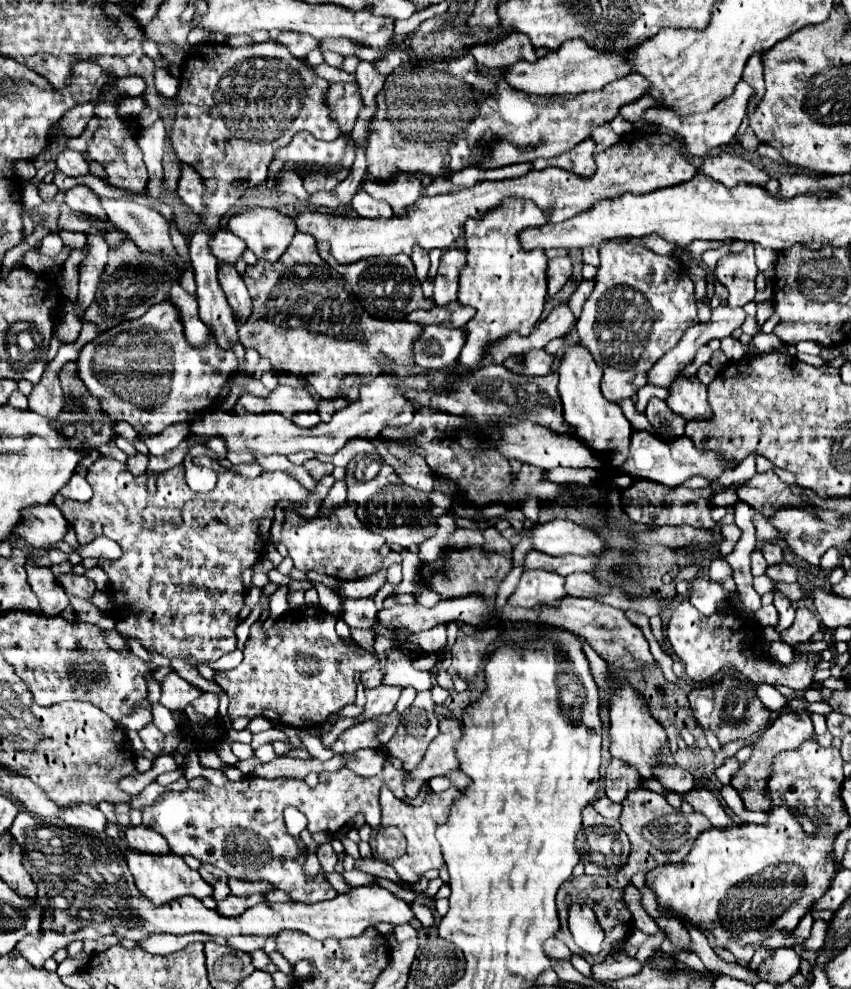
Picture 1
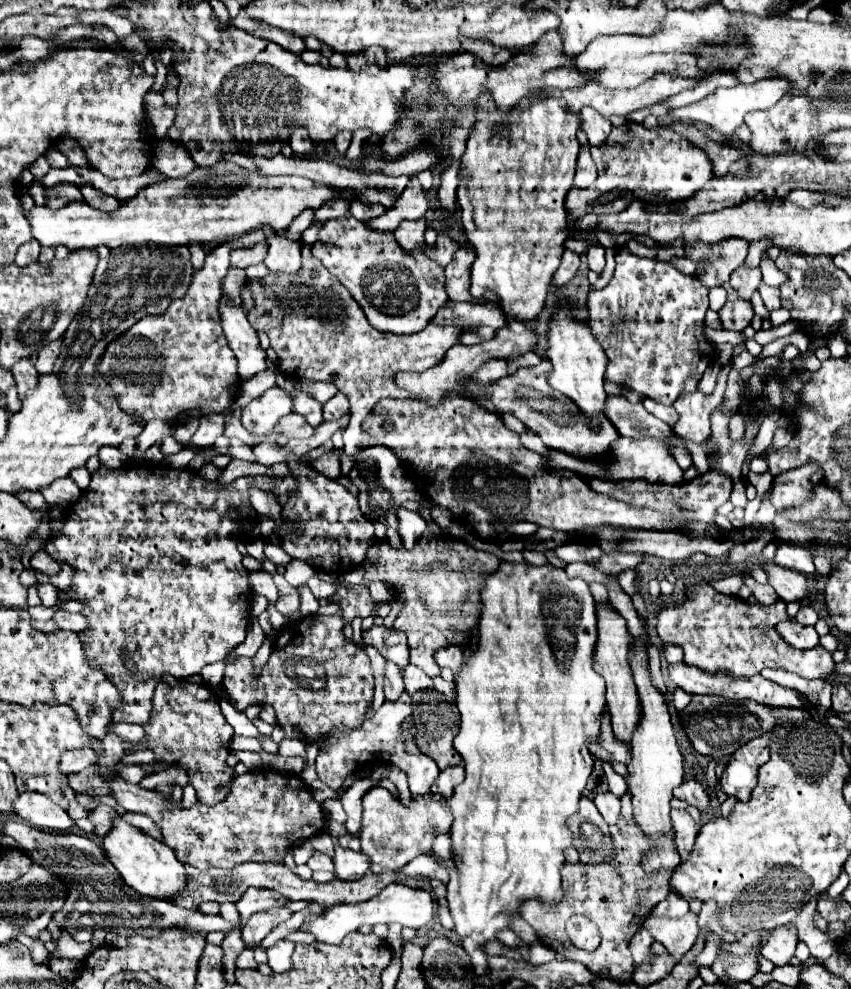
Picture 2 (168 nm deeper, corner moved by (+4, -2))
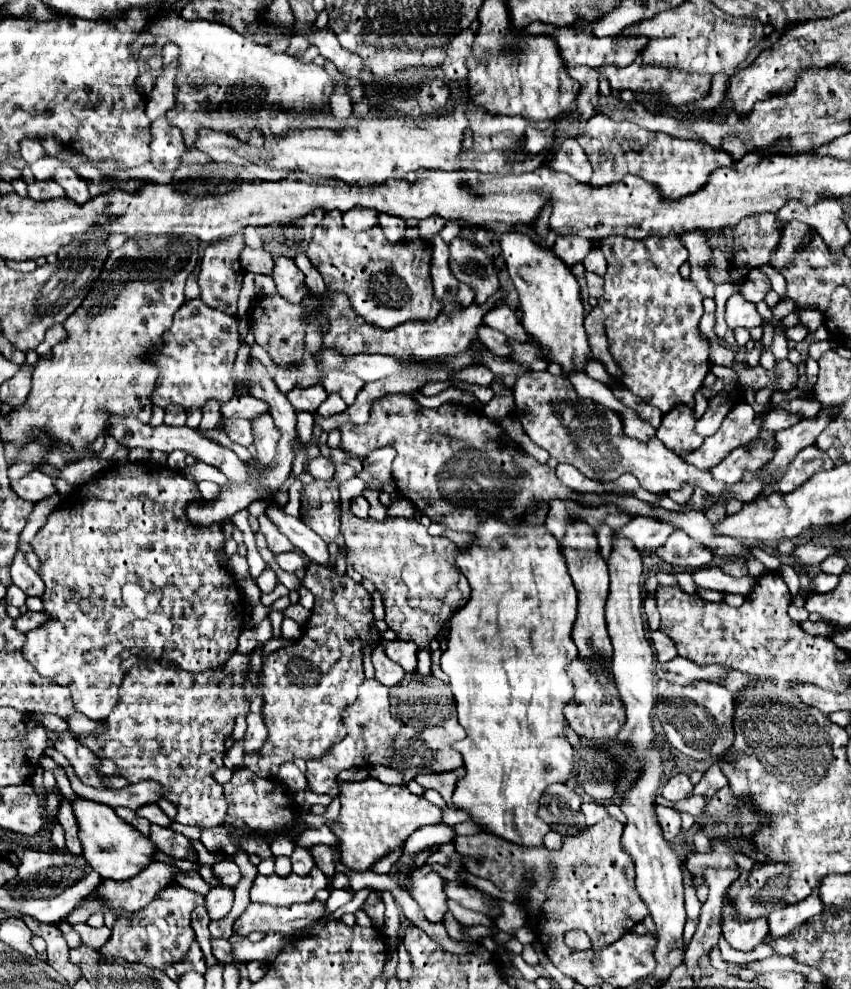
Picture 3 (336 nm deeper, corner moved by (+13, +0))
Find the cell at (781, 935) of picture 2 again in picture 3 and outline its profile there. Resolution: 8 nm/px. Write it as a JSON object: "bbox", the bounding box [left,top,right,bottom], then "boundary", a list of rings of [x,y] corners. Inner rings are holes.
{"bbox":[769,894,823,938],"boundary":[[[817,894],[807,896],[801,902],[795,902],[793,906],[785,906],[785,908],[777,908],[769,914],[769,930],[773,938],[781,938],[785,934],[789,934],[789,930],[793,930],[795,926],[801,926],[805,920],[809,920],[811,916],[819,914],[823,910],[823,902]]]}

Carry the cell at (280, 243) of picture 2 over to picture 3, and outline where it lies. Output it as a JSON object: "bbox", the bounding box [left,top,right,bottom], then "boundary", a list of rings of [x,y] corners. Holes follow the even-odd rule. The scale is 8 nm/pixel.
{"bbox":[273,256,307,304],"boundary":[[[275,256],[275,268],[273,268],[273,280],[277,284],[277,294],[283,296],[291,304],[301,304],[307,296],[305,288],[305,276],[295,266],[291,258]]]}

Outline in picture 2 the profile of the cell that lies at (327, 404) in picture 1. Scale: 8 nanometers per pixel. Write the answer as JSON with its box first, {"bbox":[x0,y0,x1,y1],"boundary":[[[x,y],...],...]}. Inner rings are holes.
{"bbox":[324,392,348,420],"boundary":[[[338,392],[324,404],[324,420],[340,420],[348,414],[348,398]]]}

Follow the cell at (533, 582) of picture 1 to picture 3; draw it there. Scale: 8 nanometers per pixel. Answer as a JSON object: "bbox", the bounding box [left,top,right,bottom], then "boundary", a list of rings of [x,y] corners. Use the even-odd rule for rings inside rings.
{"bbox":[441,518,577,846],"boundary":[[[523,518],[517,524],[507,524],[505,520],[485,520],[479,524],[477,532],[475,532],[475,540],[471,544],[465,546],[465,550],[461,550],[455,558],[459,570],[465,574],[465,578],[469,580],[471,586],[471,596],[469,602],[459,608],[449,622],[449,638],[447,638],[447,650],[441,656],[441,668],[443,672],[449,676],[449,684],[453,690],[453,696],[457,700],[457,714],[459,714],[459,724],[465,728],[467,736],[459,742],[453,744],[455,750],[459,750],[463,754],[465,760],[465,778],[461,778],[457,782],[455,794],[453,794],[453,804],[461,810],[471,812],[473,820],[481,822],[483,828],[487,832],[493,832],[495,836],[501,836],[509,842],[515,844],[523,844],[523,846],[541,846],[543,844],[543,836],[551,830],[543,820],[537,818],[537,808],[539,808],[539,798],[543,794],[543,790],[553,784],[553,782],[567,782],[573,770],[573,746],[565,740],[563,734],[563,706],[573,698],[573,684],[567,678],[565,666],[577,656],[577,646],[571,642],[571,628],[575,622],[575,614],[577,614],[577,592],[573,582],[569,582],[567,576],[567,564],[565,558],[561,554],[561,544],[553,538],[553,534],[545,528],[545,524],[527,524]]]}

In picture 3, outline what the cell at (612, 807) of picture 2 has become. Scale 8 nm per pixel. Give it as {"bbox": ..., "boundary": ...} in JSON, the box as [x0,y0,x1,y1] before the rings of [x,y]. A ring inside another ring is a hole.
{"bbox":[583,802,607,826],"boundary":[[[585,802],[583,804],[583,814],[587,818],[587,826],[593,826],[597,822],[601,822],[605,816],[607,816],[607,810],[603,804],[597,804],[597,802]]]}

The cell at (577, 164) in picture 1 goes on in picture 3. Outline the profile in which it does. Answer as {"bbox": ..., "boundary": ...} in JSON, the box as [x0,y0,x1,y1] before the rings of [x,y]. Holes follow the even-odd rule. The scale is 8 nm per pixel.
{"bbox":[547,138,593,182],"boundary":[[[565,138],[553,158],[547,162],[551,166],[551,170],[555,172],[565,172],[569,176],[573,176],[575,180],[581,180],[581,182],[589,182],[593,170],[591,170],[591,164],[583,152],[583,148],[577,144],[575,138]]]}

